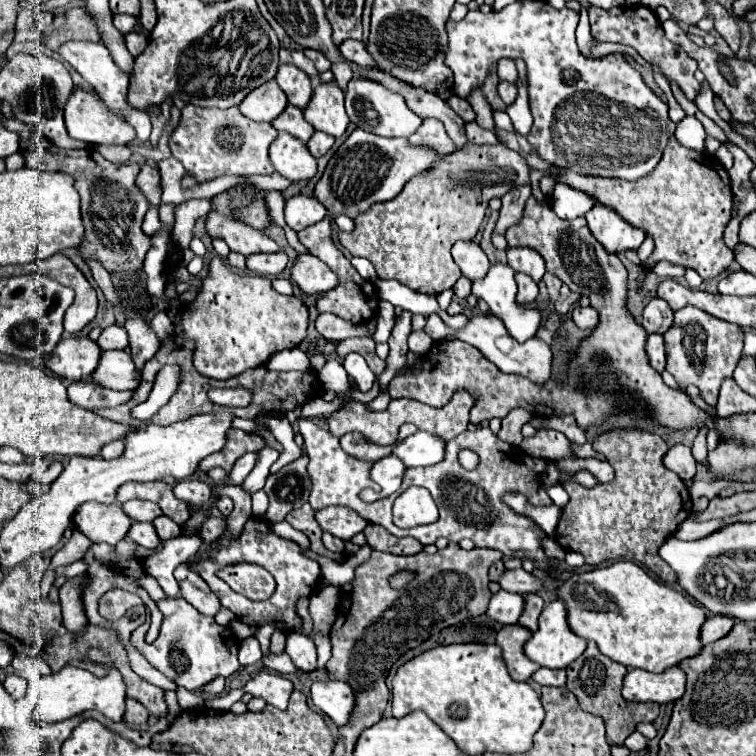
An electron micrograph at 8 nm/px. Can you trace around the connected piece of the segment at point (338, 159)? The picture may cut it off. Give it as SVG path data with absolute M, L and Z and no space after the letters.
M357 128L329 160L315 186L315 198L327 208L329 220L337 214L357 218L371 204L393 200L405 182L409 182L415 174L429 170L437 158L439 154L435 154L431 146L411 146L407 138L383 138Z

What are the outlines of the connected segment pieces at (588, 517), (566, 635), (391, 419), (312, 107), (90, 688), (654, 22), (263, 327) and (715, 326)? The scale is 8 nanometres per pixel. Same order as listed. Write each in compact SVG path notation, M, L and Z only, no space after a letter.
M609 430L593 438L593 448L607 458L607 462L615 470L615 480L609 484L599 484L593 488L585 488L579 482L565 482L563 488L569 494L569 502L561 510L559 526L555 532L555 540L563 550L579 552L585 558L585 564L599 566L607 560L633 560L637 564L647 566L655 572L663 582L673 584L677 574L667 566L667 562L659 556L659 546L671 538L677 526L689 518L691 514L691 496L681 478L663 466L663 456L669 446L665 440L653 432L645 430Z
M563 600L547 604L539 616L539 630L525 646L529 660L545 668L567 668L587 648L587 640L569 630Z
M465 390L455 392L453 398L451 398L451 402L447 406L443 406L443 408L431 408L431 406L425 406L425 404L415 402L415 400L409 400L409 398L397 398L397 400L391 400L389 402L387 410L373 412L363 402L349 402L345 408L341 408L339 412L335 412L331 418L325 418L325 422L329 426L329 432L335 434L335 436L343 436L347 432L361 432L369 442L381 444L381 446L395 444L397 434L399 434L399 428L405 422L411 422L411 424L415 424L421 430L433 432L433 434L441 436L443 440L451 440L457 434L461 434L463 430L467 430L469 412L471 412L471 406L473 404L475 404L475 398L471 394L467 394Z
M319 82L303 114L315 130L327 132L335 138L339 138L349 126L343 106L343 90L337 86L337 82Z
M91 648L87 652L87 660L93 664L107 666L107 674L103 678L91 674L89 670L77 668L67 664L63 670L43 676L37 680L35 686L30 687L29 691L35 689L37 694L37 704L33 711L32 718L35 722L63 722L67 718L73 718L85 710L99 710L113 722L123 720L123 710L125 710L125 682L119 670L111 664L111 658L101 650L101 648Z
M593 6L593 8L589 8L589 22L591 22L591 34L597 42L617 42L617 44L631 46L643 60L657 64L663 70L665 78L675 80L689 100L693 100L697 96L699 86L701 86L693 76L697 70L697 62L691 60L689 54L681 46L675 46L673 42L669 42L665 38L661 22L657 20L653 10L649 10L645 6L637 6L637 8L617 6L611 10L599 10Z
M215 256L209 264L205 288L193 306L183 308L183 320L175 326L175 334L195 340L193 364L199 374L227 380L249 368L263 366L279 350L299 346L307 338L307 326L309 310L299 298L275 292L267 276L235 274Z
M685 306L675 312L673 326L665 332L667 346L667 372L675 376L685 390L689 384L695 384L701 390L701 398L715 408L721 382L733 374L735 364L743 352L743 330L737 324L713 318L711 314Z

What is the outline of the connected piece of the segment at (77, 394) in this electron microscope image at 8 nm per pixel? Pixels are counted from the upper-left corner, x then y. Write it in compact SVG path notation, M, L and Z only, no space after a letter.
M91 378L71 382L67 386L69 400L81 408L95 410L95 408L107 408L107 406L119 406L131 398L133 392L115 392L107 390L99 384L95 384Z

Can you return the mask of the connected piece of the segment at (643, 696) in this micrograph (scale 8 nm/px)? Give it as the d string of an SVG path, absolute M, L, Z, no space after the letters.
M679 666L669 668L663 674L653 674L647 670L629 670L623 682L623 698L629 702L657 702L669 704L685 694L687 678Z

